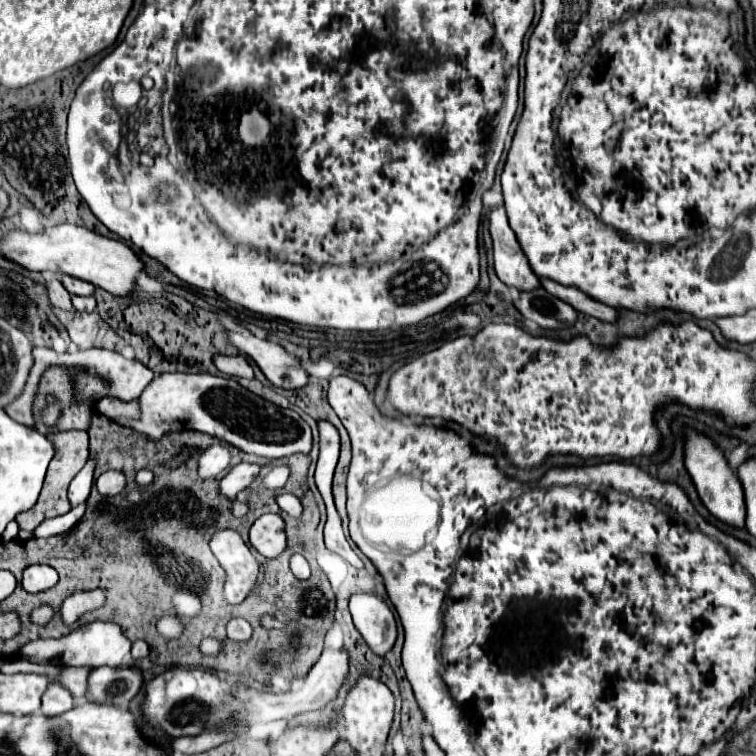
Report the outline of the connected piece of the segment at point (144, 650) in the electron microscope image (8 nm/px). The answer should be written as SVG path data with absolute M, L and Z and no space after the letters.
M135 641L133 643L133 649L131 649L131 655L135 661L141 661L141 659L147 659L151 653L151 647L145 643L145 641Z

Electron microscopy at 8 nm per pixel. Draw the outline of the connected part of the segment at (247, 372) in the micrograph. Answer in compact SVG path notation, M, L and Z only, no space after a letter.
M215 355L215 365L221 373L231 375L231 377L243 377L243 379L255 379L251 365L247 363L245 357L235 355L235 357L223 357L223 355Z

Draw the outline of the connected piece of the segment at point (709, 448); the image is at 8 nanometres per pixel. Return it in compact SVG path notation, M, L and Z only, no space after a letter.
M689 431L687 447L685 447L685 467L697 487L697 493L703 505L709 509L709 513L731 527L743 529L745 527L745 497L743 497L743 489L741 489L737 475L729 469L725 461L725 455L707 437Z

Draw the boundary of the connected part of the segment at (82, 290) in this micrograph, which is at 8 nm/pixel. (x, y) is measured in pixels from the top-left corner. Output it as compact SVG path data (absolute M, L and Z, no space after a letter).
M63 277L61 279L65 289L71 293L71 295L93 295L95 293L95 285L83 281L83 279L75 279L75 277Z

